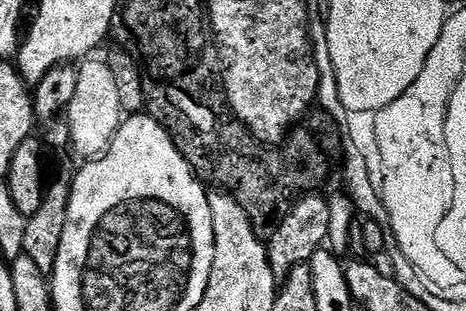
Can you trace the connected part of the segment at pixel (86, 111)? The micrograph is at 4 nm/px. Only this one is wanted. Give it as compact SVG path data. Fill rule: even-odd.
M84 60L77 69L75 94L65 111L69 123L69 135L74 151L86 160L94 160L106 153L115 133L123 122L117 86L114 85L113 73L104 60Z

